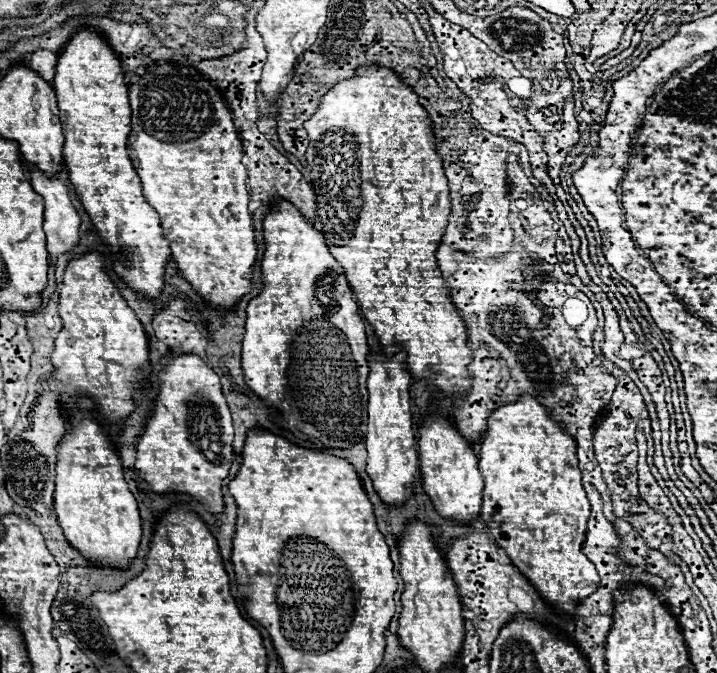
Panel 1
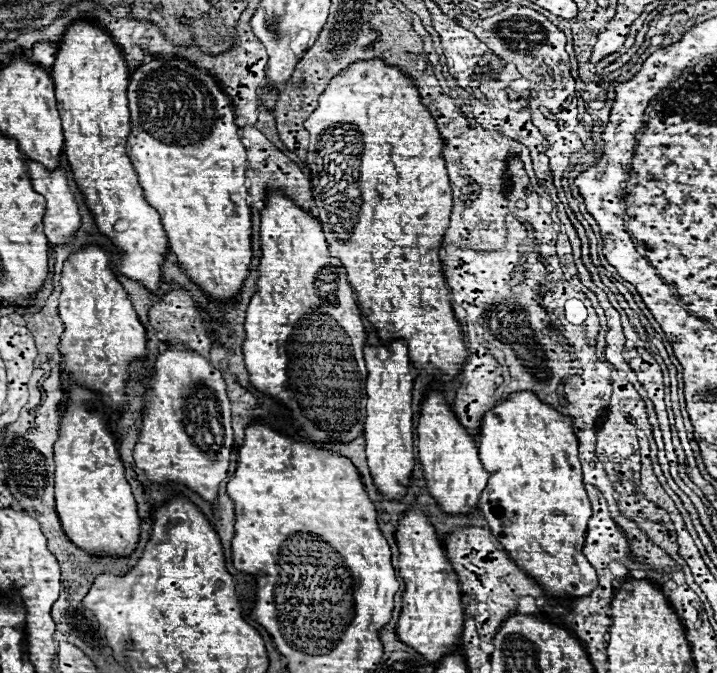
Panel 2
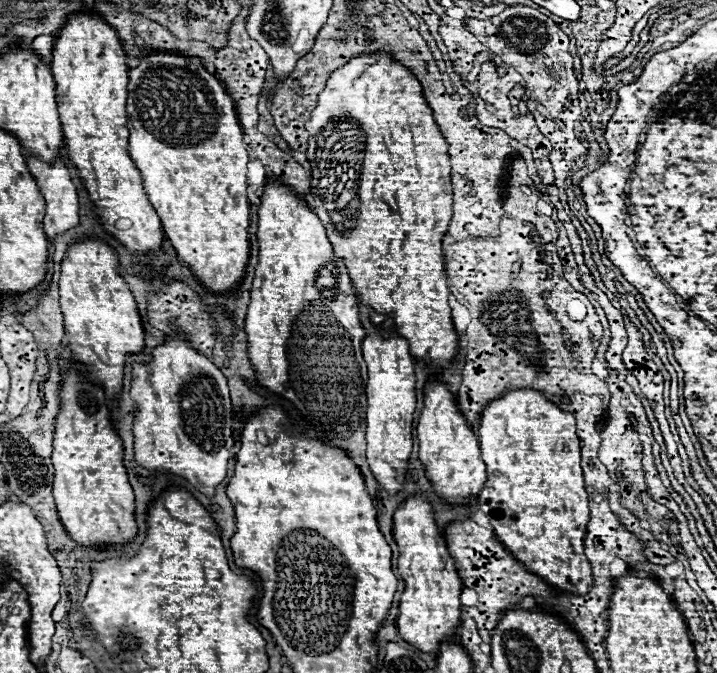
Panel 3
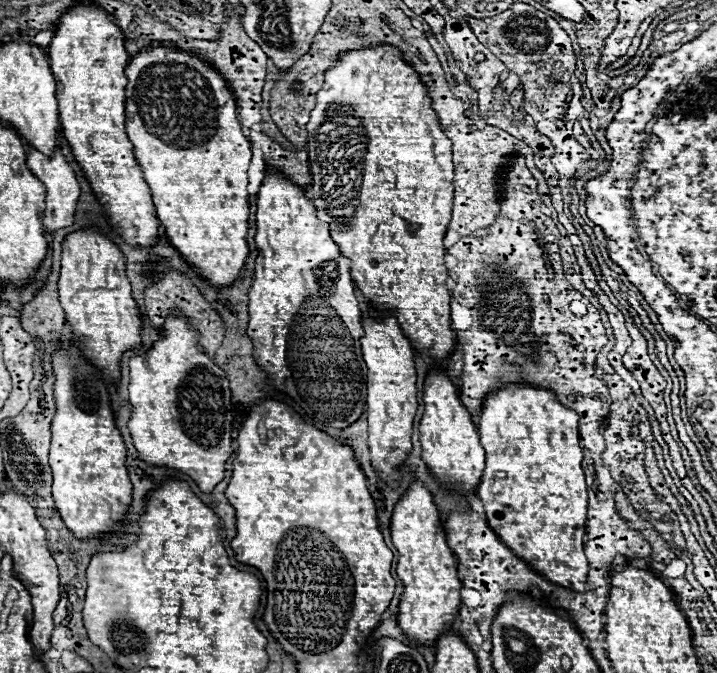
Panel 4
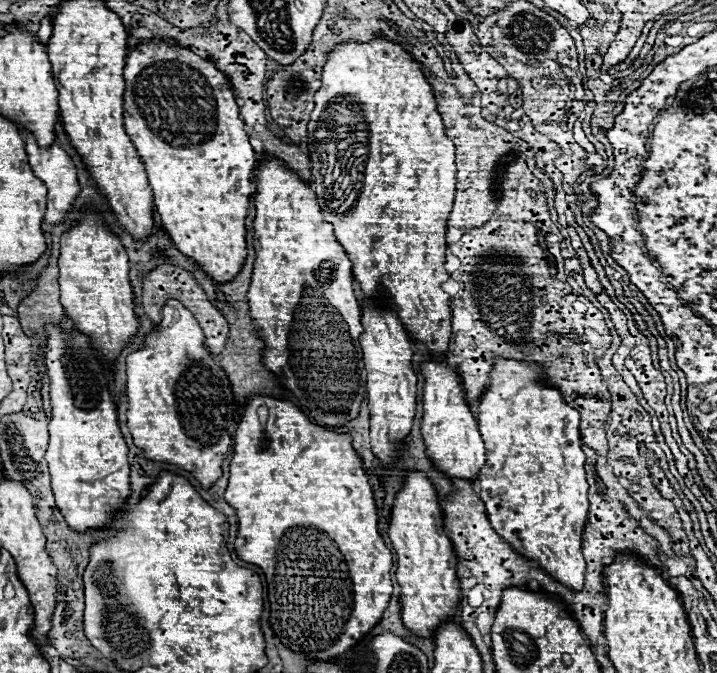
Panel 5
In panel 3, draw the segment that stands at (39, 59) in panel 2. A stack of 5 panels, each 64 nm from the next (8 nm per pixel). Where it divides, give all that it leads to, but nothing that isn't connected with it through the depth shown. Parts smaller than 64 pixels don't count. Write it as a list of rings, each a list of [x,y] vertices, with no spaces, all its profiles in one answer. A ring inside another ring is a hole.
[[[46,34],[36,36],[34,42],[30,44],[30,48],[40,52],[40,56],[44,56],[44,60],[50,62],[50,58],[52,58],[52,40],[54,40],[54,36],[46,36]]]

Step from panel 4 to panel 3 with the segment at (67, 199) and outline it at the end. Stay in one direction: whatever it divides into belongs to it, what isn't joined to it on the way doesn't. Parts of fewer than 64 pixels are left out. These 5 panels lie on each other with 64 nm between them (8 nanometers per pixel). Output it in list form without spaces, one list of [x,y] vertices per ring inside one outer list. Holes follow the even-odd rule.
[[[28,156],[26,162],[46,198],[44,232],[48,238],[56,238],[78,224],[78,194],[70,170],[60,158],[48,164],[36,156]]]

